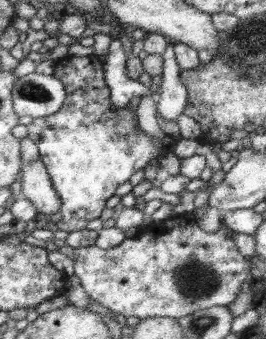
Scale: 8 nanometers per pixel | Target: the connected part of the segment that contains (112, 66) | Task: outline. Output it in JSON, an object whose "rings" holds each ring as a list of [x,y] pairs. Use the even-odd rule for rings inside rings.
{"rings":[[[112,39],[106,53],[106,60],[104,60],[104,70],[106,70],[106,84],[110,88],[110,101],[114,103],[116,109],[124,109],[129,106],[130,100],[136,96],[153,98],[156,96],[154,91],[143,85],[139,79],[128,77],[127,59],[122,42]]]}

